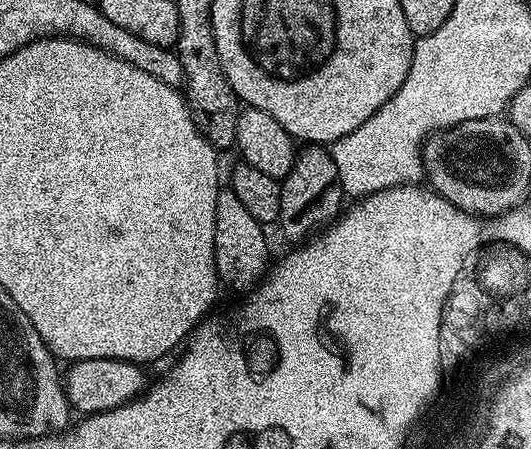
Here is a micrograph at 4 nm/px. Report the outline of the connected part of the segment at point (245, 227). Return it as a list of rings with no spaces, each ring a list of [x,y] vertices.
[[[230,187],[223,188],[215,211],[215,267],[217,278],[236,291],[251,290],[270,263],[265,226],[251,216]]]

